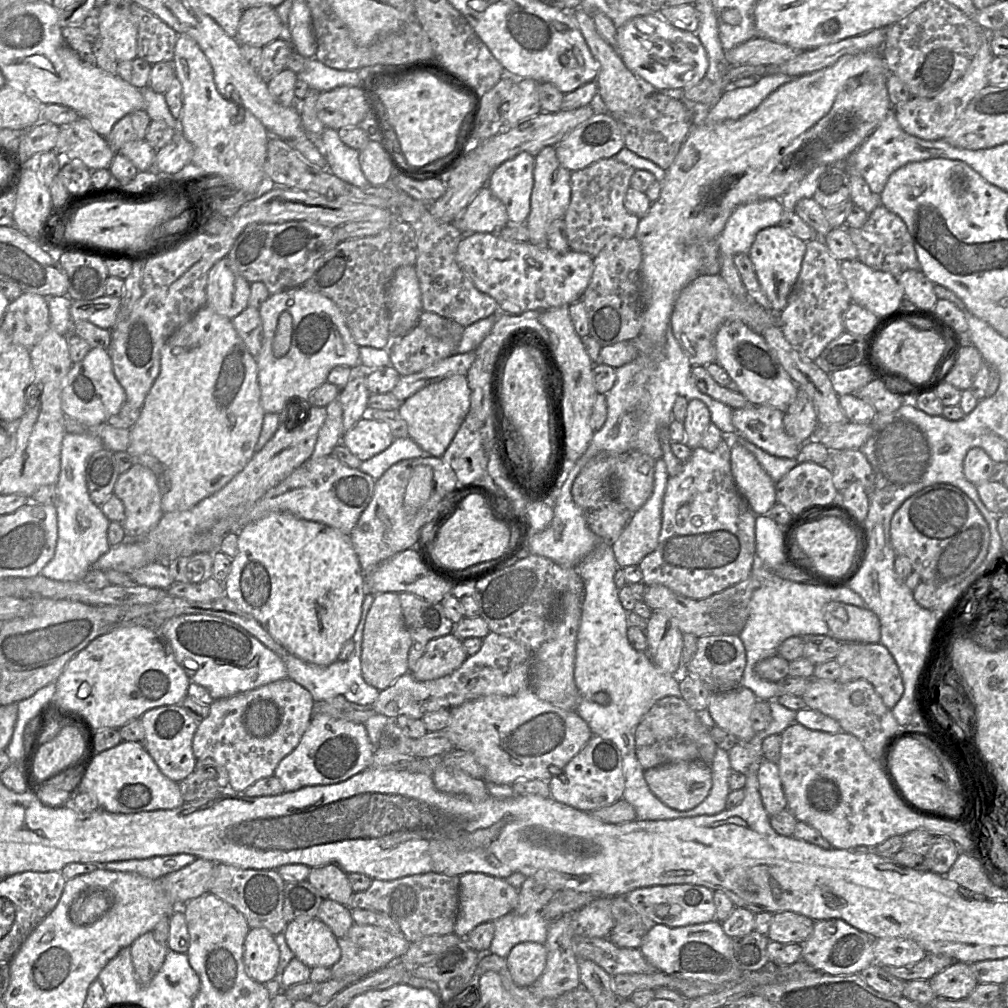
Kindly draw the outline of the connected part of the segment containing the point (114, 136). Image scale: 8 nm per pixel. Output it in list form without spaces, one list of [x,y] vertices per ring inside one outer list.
[[[146,110],[133,111],[121,118],[105,139],[116,153],[127,142],[145,139],[150,122]]]

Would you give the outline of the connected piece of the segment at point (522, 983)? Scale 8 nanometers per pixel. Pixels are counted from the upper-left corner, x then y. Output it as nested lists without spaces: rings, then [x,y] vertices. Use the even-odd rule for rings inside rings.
[[[522,942],[515,945],[506,957],[513,982],[519,987],[532,986],[544,971],[546,958],[544,944]]]

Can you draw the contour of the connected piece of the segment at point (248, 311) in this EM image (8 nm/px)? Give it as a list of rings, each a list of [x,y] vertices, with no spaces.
[[[248,306],[231,321],[248,352],[257,357],[263,345],[263,325],[259,309]]]

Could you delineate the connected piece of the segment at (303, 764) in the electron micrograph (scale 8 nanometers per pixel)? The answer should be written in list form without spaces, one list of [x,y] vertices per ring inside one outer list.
[[[314,713],[299,744],[279,762],[274,776],[280,780],[285,791],[310,785],[340,783],[370,768],[375,750],[364,724]]]

